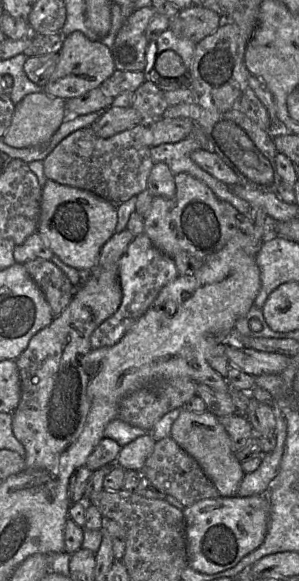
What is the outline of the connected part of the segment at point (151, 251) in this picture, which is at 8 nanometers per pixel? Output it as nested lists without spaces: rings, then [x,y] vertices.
[[[146,233],[133,238],[118,263],[122,300],[117,311],[103,321],[92,333],[92,350],[116,344],[136,321],[148,310],[161,289],[173,281],[179,273],[171,257],[154,246]]]

